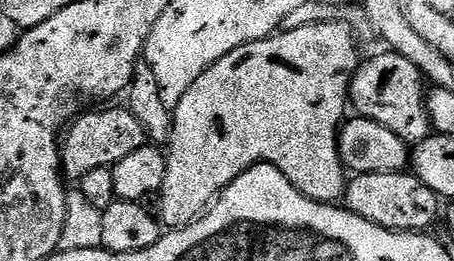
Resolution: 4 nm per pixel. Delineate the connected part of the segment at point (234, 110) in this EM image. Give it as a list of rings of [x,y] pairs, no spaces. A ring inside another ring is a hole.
[[[335,21],[310,24],[291,32],[279,30],[268,39],[240,45],[240,49],[232,49],[232,53],[228,53],[228,57],[220,57],[220,61],[216,61],[216,65],[212,65],[204,73],[200,73],[200,77],[196,77],[196,82],[192,84],[192,89],[188,89],[188,93],[184,93],[184,97],[180,97],[180,105],[176,105],[176,109],[173,111],[174,128],[166,155],[164,185],[160,192],[160,198],[157,200],[157,202],[159,201],[158,207],[156,206],[156,214],[163,228],[187,227],[189,223],[195,223],[199,217],[209,211],[211,203],[222,194],[222,190],[229,183],[236,181],[236,177],[240,177],[240,173],[244,173],[249,167],[255,167],[258,163],[270,163],[276,169],[280,169],[280,173],[284,173],[284,177],[288,177],[288,181],[292,181],[292,185],[296,189],[300,189],[300,193],[304,193],[309,199],[315,199],[318,203],[334,203],[341,200],[346,190],[348,172],[343,167],[342,155],[338,152],[338,133],[348,115],[346,107],[348,111],[350,85],[354,75],[358,72],[359,62],[360,56],[358,56],[358,47],[354,44],[353,33],[342,24],[342,21]]]

